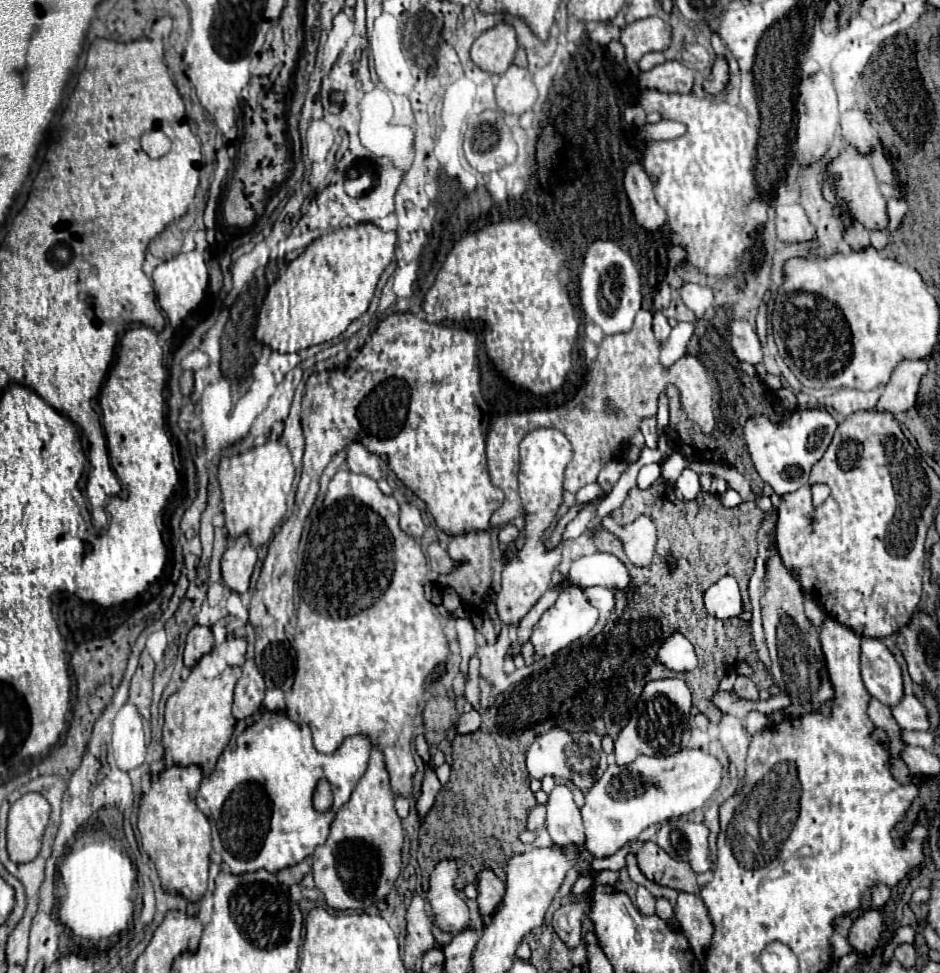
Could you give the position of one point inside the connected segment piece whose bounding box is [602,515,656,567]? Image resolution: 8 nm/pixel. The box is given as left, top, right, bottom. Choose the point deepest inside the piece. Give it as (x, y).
(639, 538)

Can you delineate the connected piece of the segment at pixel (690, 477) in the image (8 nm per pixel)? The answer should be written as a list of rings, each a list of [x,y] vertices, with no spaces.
[[[684,469],[674,483],[674,491],[676,491],[678,499],[694,499],[700,491],[698,473],[692,471],[692,469]]]

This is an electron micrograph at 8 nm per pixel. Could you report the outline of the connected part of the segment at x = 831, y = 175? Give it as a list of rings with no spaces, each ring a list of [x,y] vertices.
[[[848,145],[842,155],[838,155],[826,165],[826,171],[822,177],[822,195],[830,205],[846,207],[852,217],[856,217],[860,223],[866,225],[866,229],[882,229],[888,223],[886,199],[878,191],[878,181],[876,181],[870,157],[854,149],[852,145]]]

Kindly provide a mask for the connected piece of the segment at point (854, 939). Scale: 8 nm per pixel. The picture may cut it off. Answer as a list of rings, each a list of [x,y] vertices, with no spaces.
[[[868,911],[862,917],[858,917],[850,929],[848,941],[856,951],[862,951],[866,955],[872,955],[872,951],[878,945],[882,933],[882,917],[878,911]]]

